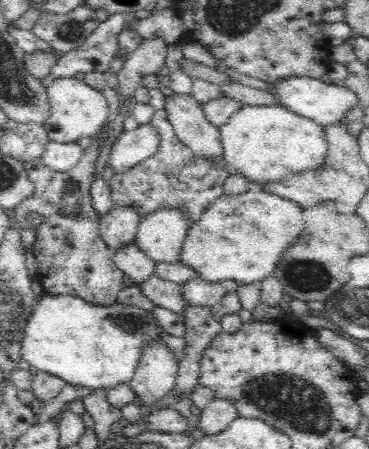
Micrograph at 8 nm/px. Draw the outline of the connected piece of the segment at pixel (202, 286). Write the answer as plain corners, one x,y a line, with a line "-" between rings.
201,276
182,285
183,298
187,301
188,307
201,305
202,307
213,307
222,301
224,295
237,292
243,283
237,283
231,279
219,281
219,283
210,283

